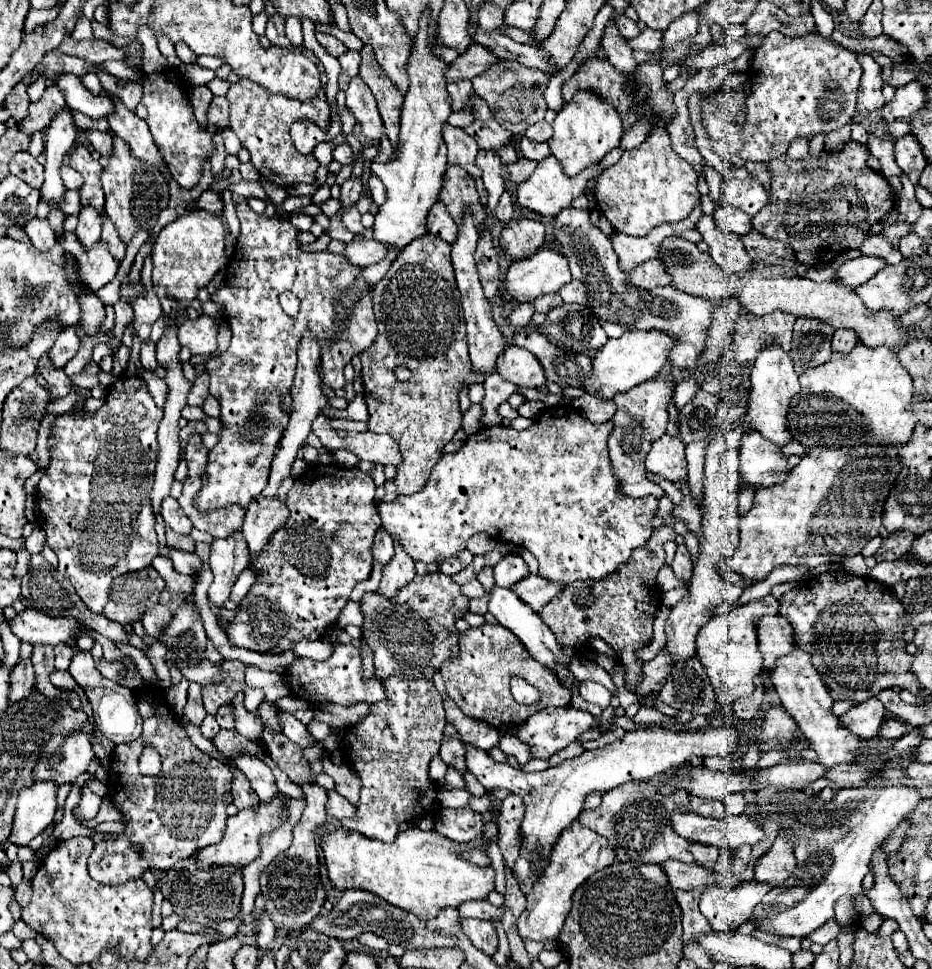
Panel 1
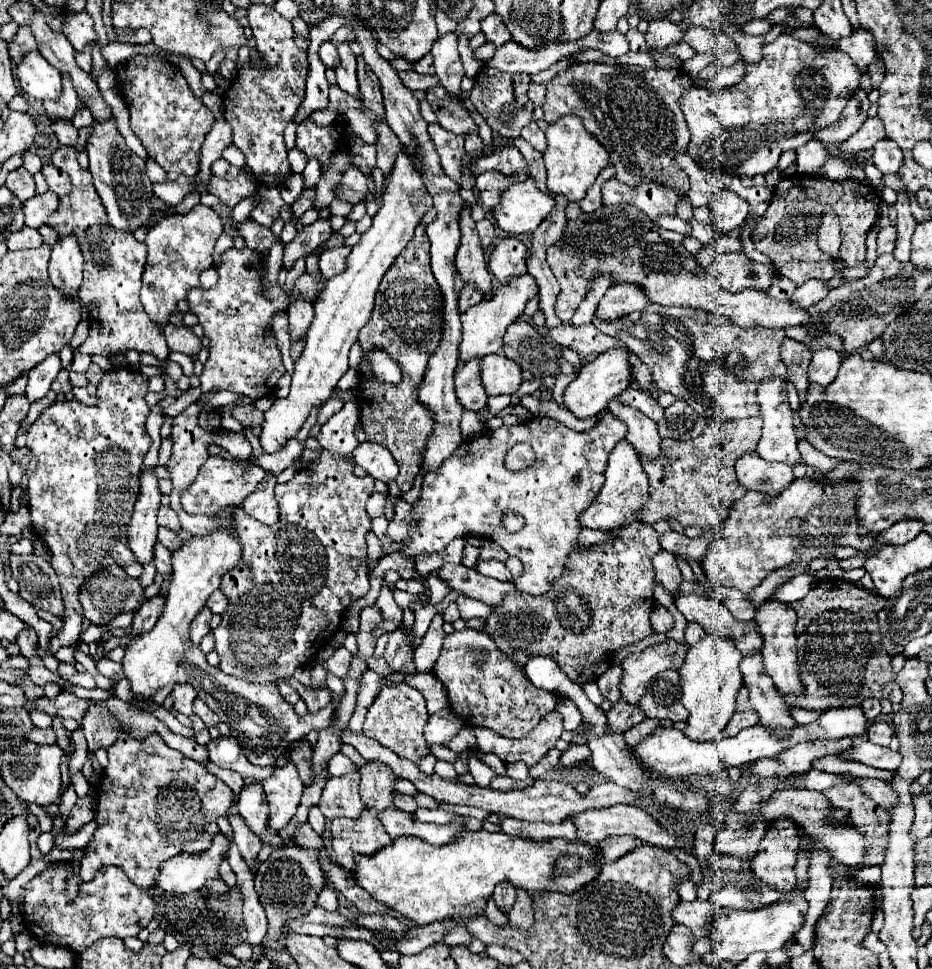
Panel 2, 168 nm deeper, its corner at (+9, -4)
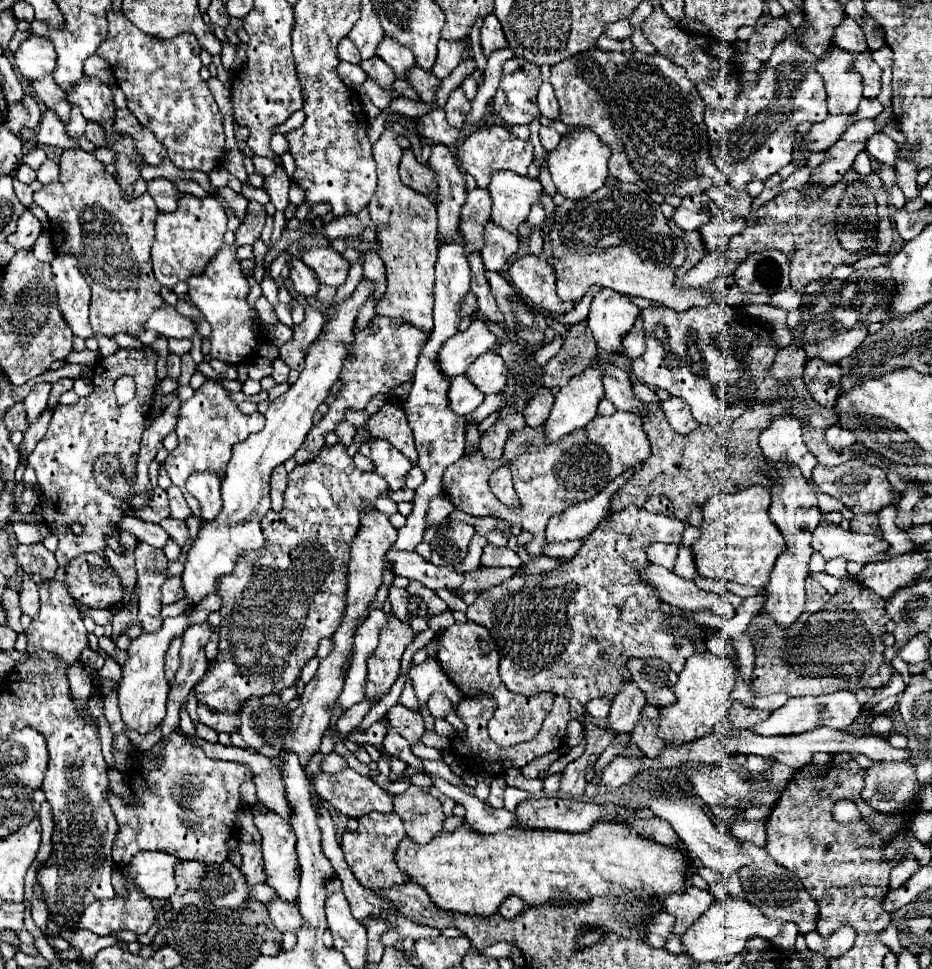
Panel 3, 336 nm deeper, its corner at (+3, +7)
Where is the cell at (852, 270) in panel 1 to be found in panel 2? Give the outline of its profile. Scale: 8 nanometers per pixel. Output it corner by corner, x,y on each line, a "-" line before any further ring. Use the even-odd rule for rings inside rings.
815,279
813,281
807,281
803,283
801,287
797,287
797,291
793,293
793,297
789,299
795,307
811,307
815,303
819,303
819,299
823,299
825,295
829,293
827,285
825,283
817,283

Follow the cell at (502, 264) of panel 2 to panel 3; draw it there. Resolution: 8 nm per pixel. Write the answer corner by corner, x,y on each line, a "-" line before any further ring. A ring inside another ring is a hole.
523,256
511,262
509,276
515,288
531,302
549,310
551,314
563,314
573,308
571,302
561,302
555,292
555,276
545,260
535,256

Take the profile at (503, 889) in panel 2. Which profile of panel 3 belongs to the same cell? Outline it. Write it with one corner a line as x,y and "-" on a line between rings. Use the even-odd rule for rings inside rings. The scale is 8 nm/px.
507,896
507,900
499,906
499,912
501,912
505,918
513,918
513,916
517,916
523,908
525,908
525,902
519,900
519,896

